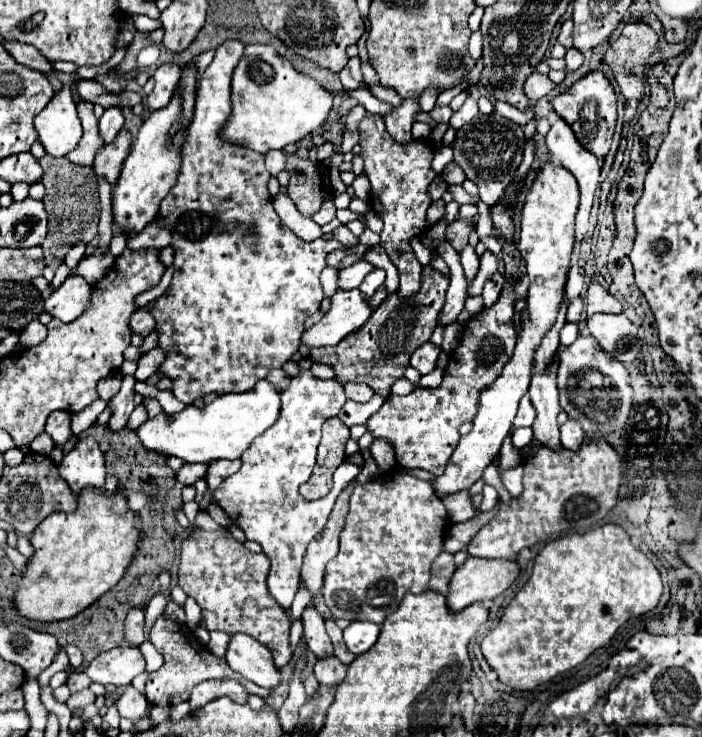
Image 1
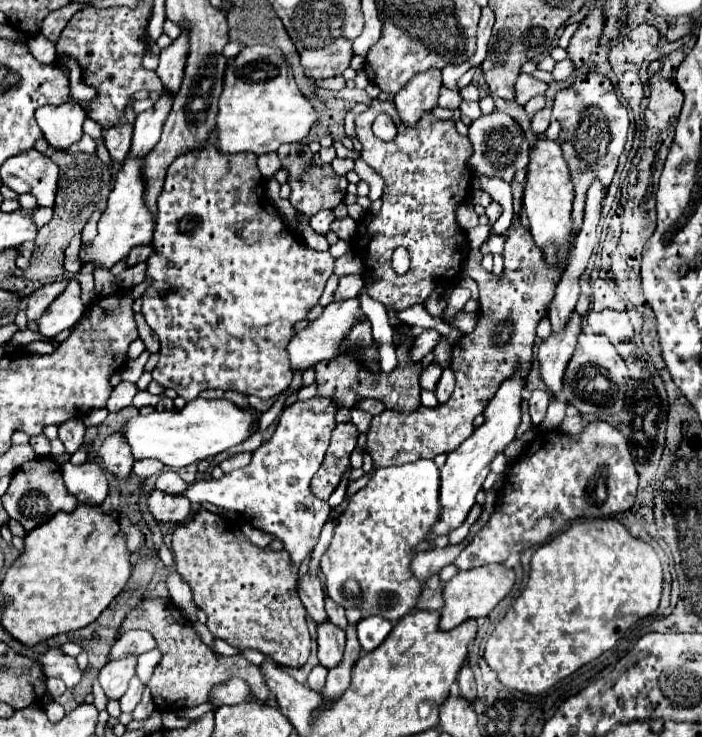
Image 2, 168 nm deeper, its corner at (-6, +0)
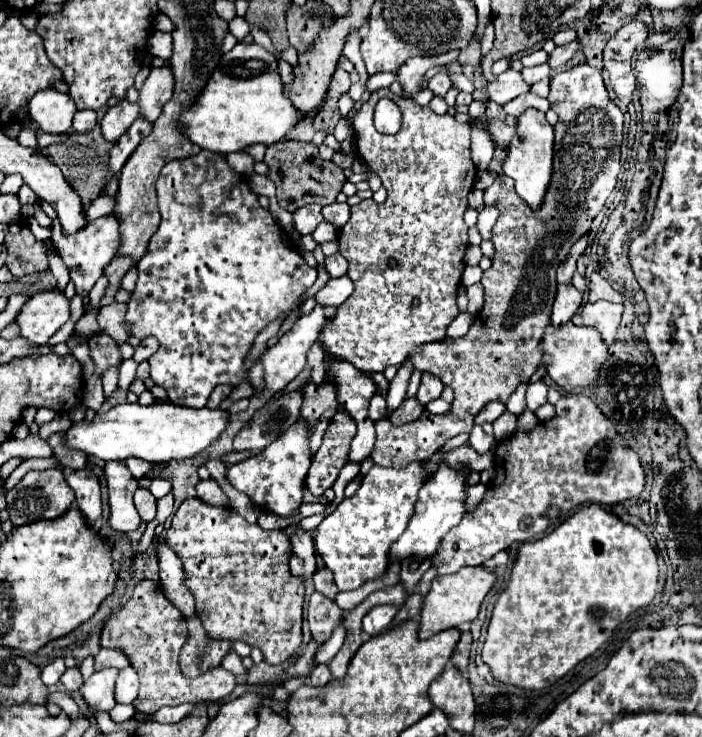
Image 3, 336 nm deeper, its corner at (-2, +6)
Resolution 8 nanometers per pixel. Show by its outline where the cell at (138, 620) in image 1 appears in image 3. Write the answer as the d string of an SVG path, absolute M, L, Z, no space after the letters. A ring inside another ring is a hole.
M100 649L100 653L94 657L96 671L104 669L104 667L120 667L120 669L124 669L128 665L130 665L128 655L120 653L120 649Z

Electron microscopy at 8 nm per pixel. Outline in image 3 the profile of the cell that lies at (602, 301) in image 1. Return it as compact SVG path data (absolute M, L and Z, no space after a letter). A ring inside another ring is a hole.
M592 273L588 279L588 301L598 301L598 299L606 299L612 303L622 303L622 295L618 291L612 289L612 285L602 279L598 273Z

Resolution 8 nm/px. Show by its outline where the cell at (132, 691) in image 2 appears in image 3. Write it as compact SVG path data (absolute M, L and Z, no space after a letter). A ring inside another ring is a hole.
M132 667L120 671L116 679L116 703L132 703L138 695L138 673Z

